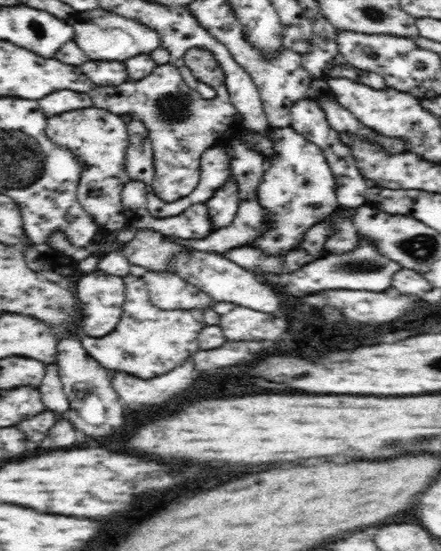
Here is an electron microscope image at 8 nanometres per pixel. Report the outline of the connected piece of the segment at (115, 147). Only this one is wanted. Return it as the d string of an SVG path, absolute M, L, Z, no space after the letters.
M82 108L72 110L60 116L54 116L48 120L46 136L67 150L82 162L84 172L78 186L78 202L84 206L84 210L94 216L98 224L106 224L108 230L118 230L122 224L126 224L126 216L122 214L122 202L120 192L122 186L130 180L124 167L126 162L126 144L128 144L128 132L126 124L120 116L100 110L100 108Z

